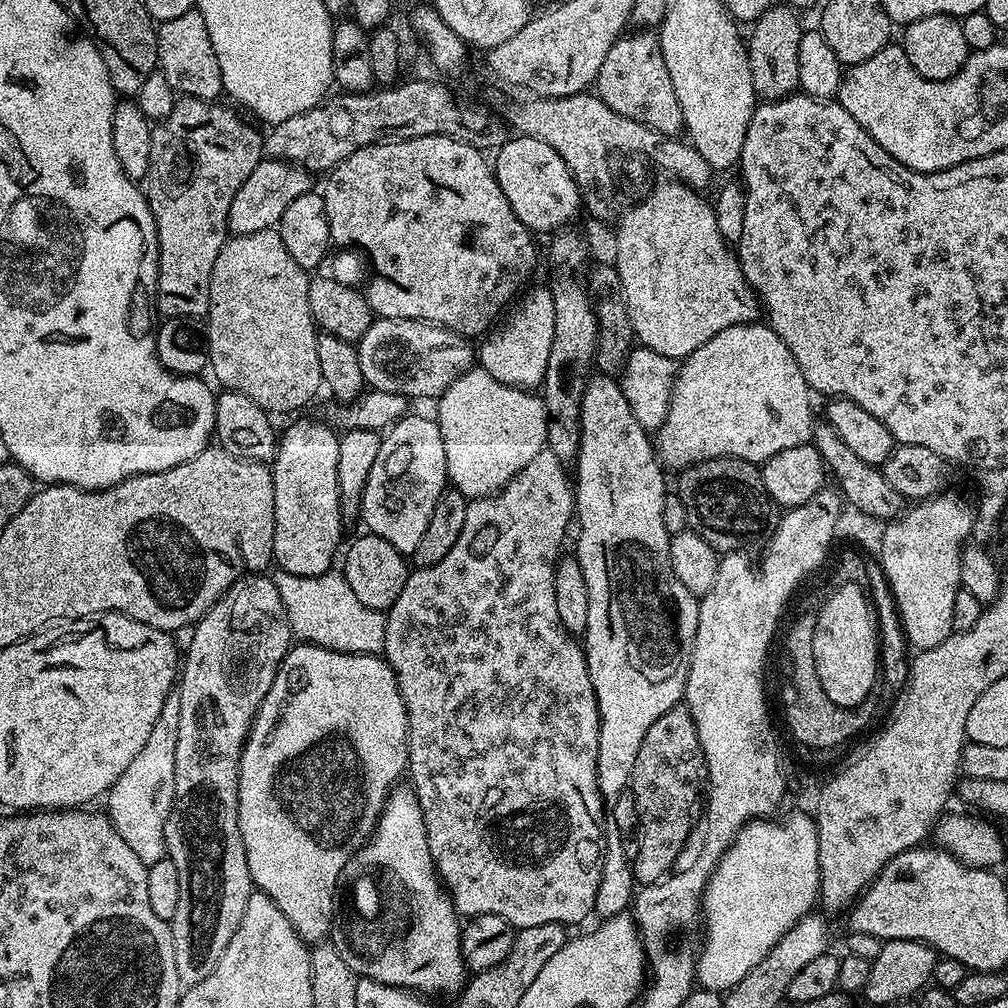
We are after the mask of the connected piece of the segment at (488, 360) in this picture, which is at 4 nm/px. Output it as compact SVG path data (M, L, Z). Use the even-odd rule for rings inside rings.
M544 286L529 290L519 295L505 309L481 339L481 346L478 346L479 365L495 381L525 390L535 389L534 386L539 387L544 381L555 325L551 289Z

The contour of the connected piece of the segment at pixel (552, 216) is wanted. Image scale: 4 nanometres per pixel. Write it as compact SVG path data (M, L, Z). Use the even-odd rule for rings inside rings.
M516 134L495 149L494 156L496 181L502 194L506 194L506 202L510 202L510 210L533 233L555 233L571 225L568 223L582 212L580 188L570 174L568 163L546 142Z

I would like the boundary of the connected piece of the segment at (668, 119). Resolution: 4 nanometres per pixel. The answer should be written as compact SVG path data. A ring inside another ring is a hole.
M632 30L621 35L614 46L610 46L602 70L598 70L594 92L602 102L606 102L606 106L610 106L610 110L658 130L664 136L675 137L683 129L682 106L678 106L678 98L674 95L670 70L666 70L666 58L662 58L655 31Z

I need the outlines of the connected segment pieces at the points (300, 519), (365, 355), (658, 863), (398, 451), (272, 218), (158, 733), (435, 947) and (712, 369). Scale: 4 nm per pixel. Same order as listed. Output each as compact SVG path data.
M296 420L279 437L276 445L276 457L270 461L272 470L272 481L274 482L274 550L272 559L275 567L282 572L289 572L295 576L317 576L329 571L333 567L332 559L341 551L340 548L340 524L342 517L340 514L340 499L338 498L338 442L340 436L337 429L331 423L323 424L320 420Z
M373 319L372 324L362 334L356 353L362 366L364 383L369 389L390 394L402 394L409 398L432 396L438 398L463 372L474 364L474 344L467 336L452 332L441 324L427 324L424 320Z
M677 706L666 710L666 714L662 714L662 718L658 718L658 722L650 726L650 730L646 730L646 738L642 738L642 746L638 746L638 758L634 758L634 770L630 781L630 791L634 794L638 810L638 827L636 827L638 854L630 860L632 879L637 885L658 882L676 867L678 854L682 854L682 846L694 823L692 807L695 806L696 799L697 804L701 799L705 780L704 755L696 733L696 723L692 720L687 707Z
M406 414L387 429L382 436L382 450L378 450L378 458L374 458L374 466L370 466L370 476L366 478L366 490L362 490L359 519L369 533L378 538L386 538L394 550L411 554L418 550L418 542L422 533L430 523L430 514L434 514L434 506L438 498L449 487L448 467L446 466L446 446L442 446L442 434L435 419L428 416L412 416Z
M265 158L258 166L254 166L254 174L242 182L238 194L234 194L234 202L230 202L228 230L232 236L245 236L261 232L267 228L275 229L279 225L282 214L286 214L286 206L294 202L304 192L313 187L313 177L309 169L296 162Z
M173 694L162 702L162 711L158 713L158 722L146 738L146 746L122 770L122 778L106 793L107 811L118 834L122 834L126 846L142 858L142 862L151 866L165 859L168 847L164 841L166 818L170 818L172 799L174 798L174 749L178 747L178 714L180 713L179 695Z
M397 783L389 791L384 809L380 811L376 831L372 833L372 839L360 849L355 868L356 877L348 888L348 917L341 924L339 921L335 933L337 936L334 936L336 949L342 958L346 958L346 966L350 966L357 977L384 983L386 987L415 990L420 994L459 993L466 983L464 955L460 953L462 920L432 866L422 810L411 783Z
M764 322L730 326L710 342L684 357L672 388L672 405L655 433L656 455L665 469L683 470L703 460L733 456L757 466L782 450L802 446L812 439L812 400L810 389L794 354L774 329Z

